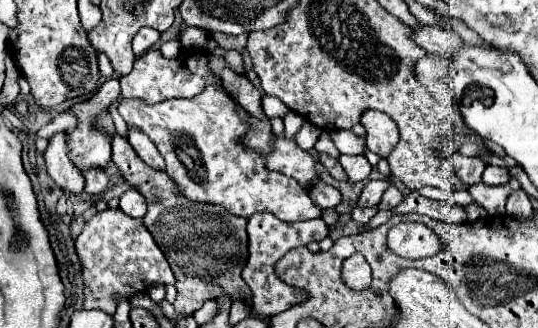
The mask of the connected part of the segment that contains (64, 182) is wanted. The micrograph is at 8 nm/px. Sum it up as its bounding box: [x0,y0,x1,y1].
[45,133,85,195]

